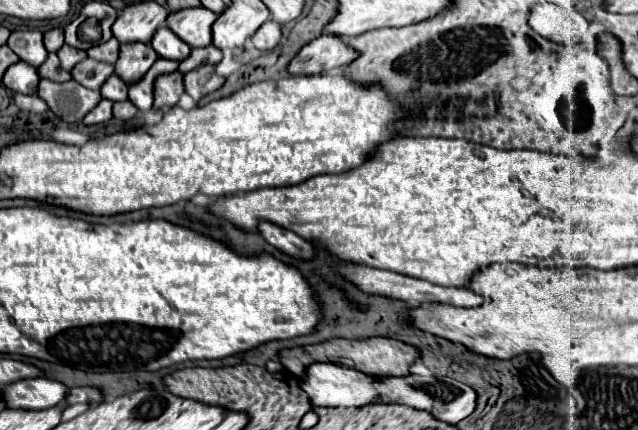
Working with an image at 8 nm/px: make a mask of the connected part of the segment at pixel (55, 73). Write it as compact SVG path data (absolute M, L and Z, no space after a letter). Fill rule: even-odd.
M49 53L47 61L37 69L37 73L39 73L39 77L49 79L49 81L61 81L61 77L59 77L59 59L57 59L57 55L55 55L55 53Z

